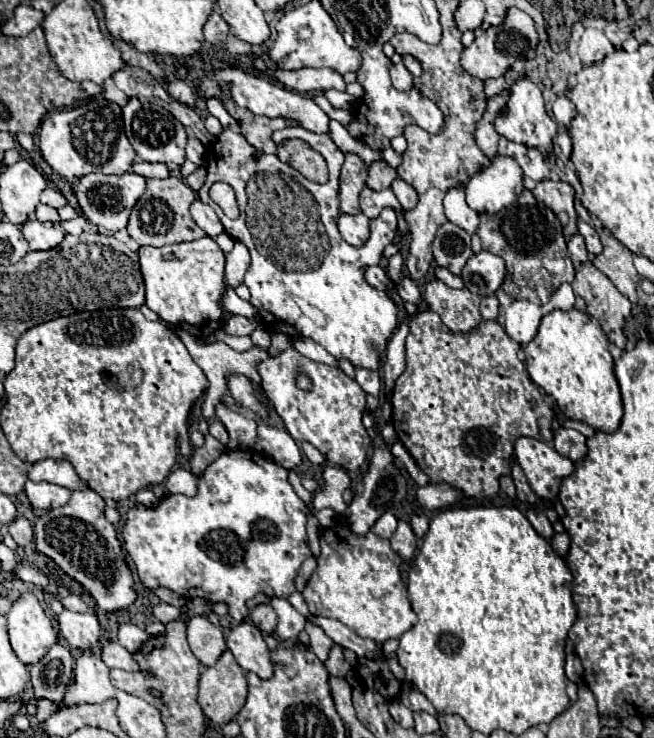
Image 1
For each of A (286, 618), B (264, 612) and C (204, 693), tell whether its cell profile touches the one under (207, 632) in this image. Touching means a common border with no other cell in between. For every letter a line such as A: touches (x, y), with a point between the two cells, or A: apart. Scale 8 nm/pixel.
A: apart
B: apart
C: touches (216, 660)

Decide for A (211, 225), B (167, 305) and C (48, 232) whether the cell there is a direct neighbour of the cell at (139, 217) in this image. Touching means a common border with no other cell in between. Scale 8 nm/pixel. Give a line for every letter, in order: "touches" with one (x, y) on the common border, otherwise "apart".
A: touches (194, 220)
B: touches (172, 243)
C: apart

